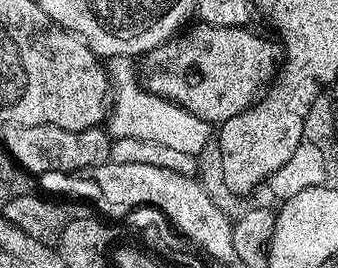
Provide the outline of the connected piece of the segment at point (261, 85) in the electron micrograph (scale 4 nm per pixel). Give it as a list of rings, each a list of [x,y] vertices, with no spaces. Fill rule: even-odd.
[[[196,23],[196,26],[185,28],[183,31],[171,37],[166,43],[162,43],[158,47],[154,47],[151,51],[144,54],[138,65],[138,77],[145,89],[149,89],[154,95],[165,97],[167,101],[173,101],[175,105],[182,106],[186,111],[190,111],[194,115],[198,115],[198,119],[219,123],[230,119],[234,115],[238,115],[242,111],[246,111],[252,106],[253,101],[261,96],[262,90],[275,78],[283,60],[284,50],[275,40],[267,41],[264,37],[259,37],[256,33],[251,33],[248,27],[241,26],[214,26],[203,23]]]

